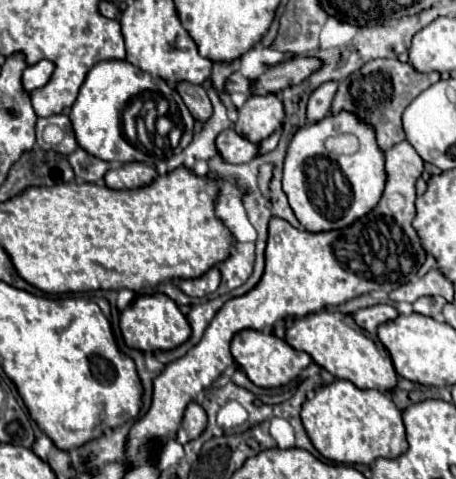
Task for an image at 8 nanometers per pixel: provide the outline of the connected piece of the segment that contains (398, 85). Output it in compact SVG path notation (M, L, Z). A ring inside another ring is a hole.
M376 58L366 62L360 70L350 74L348 78L338 82L336 96L332 100L332 114L338 112L350 112L354 114L360 122L368 124L376 132L376 144L382 152L392 148L394 144L406 140L406 134L402 130L402 112L406 106L428 86L440 80L438 72L422 74L414 70L410 64L402 64L398 58ZM392 82L394 82L394 92L392 92Z

